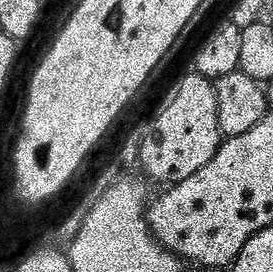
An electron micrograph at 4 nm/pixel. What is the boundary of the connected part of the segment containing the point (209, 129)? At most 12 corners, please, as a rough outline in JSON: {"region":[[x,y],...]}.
{"region":[[214,82],[171,83],[136,165],[177,185],[222,146]]}

